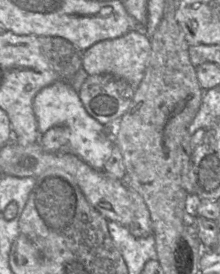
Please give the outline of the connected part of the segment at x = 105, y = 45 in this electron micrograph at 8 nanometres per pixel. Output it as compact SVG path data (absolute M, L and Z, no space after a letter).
M137 31L103 40L82 53L82 69L88 75L112 74L136 88L142 81L151 52L150 37Z

